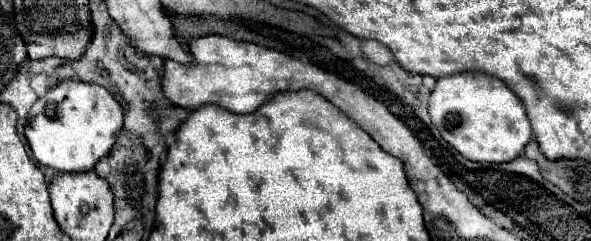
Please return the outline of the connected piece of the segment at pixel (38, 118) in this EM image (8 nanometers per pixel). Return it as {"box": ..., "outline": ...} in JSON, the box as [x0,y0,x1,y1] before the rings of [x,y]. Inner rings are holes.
{"box":[24,78,124,172],"outline":[[[68,78],[68,80],[60,80],[54,88],[50,88],[44,96],[40,96],[34,102],[34,106],[28,112],[28,124],[24,134],[38,164],[50,166],[56,172],[88,172],[114,146],[122,130],[122,114],[124,114],[122,106],[118,106],[118,100],[104,86]]]}

